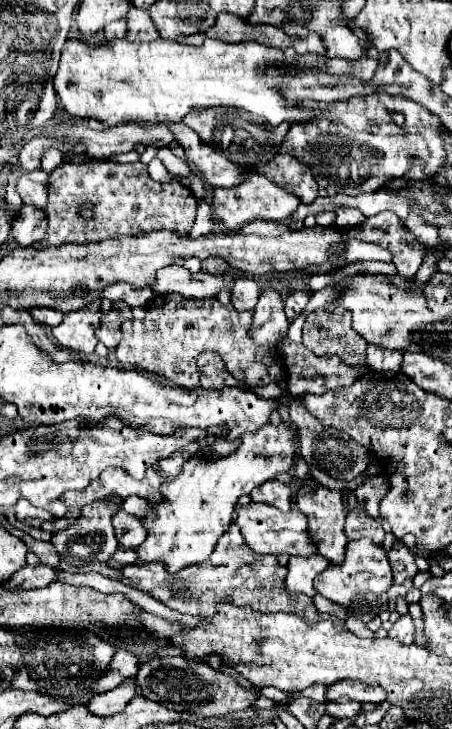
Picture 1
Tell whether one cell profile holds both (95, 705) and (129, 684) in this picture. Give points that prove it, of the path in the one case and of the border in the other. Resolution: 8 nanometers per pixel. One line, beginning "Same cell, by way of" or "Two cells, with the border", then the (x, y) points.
Same cell, by way of (113, 699)

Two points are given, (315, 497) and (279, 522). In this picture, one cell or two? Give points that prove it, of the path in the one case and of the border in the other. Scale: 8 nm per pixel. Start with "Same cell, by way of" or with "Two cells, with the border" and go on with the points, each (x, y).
Two cells, with the border (294, 506), (307, 516), (308, 530), (316, 547), (314, 554)

